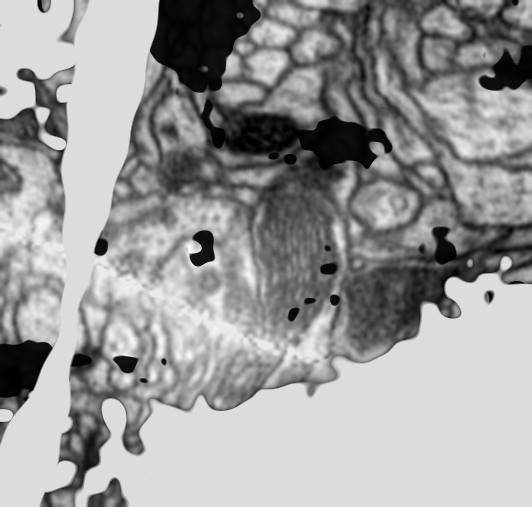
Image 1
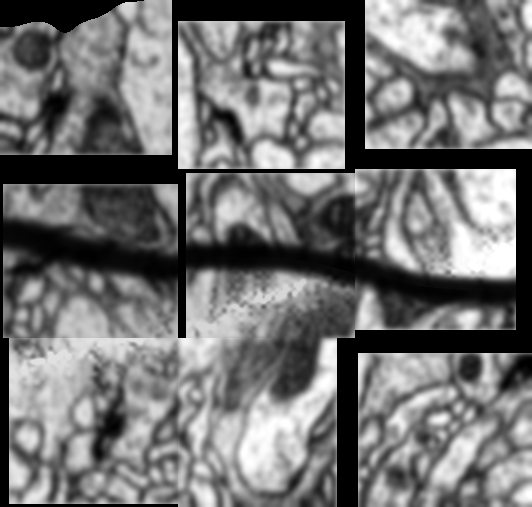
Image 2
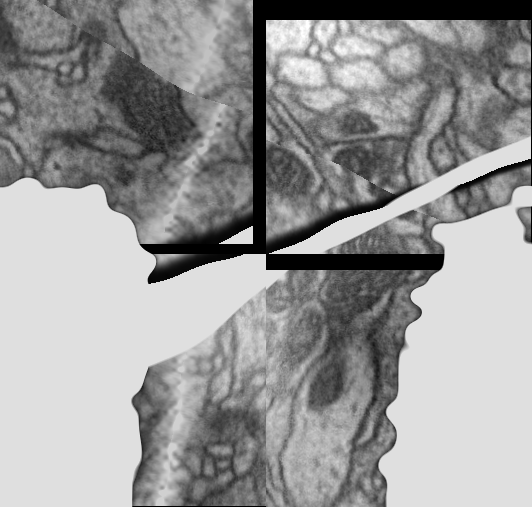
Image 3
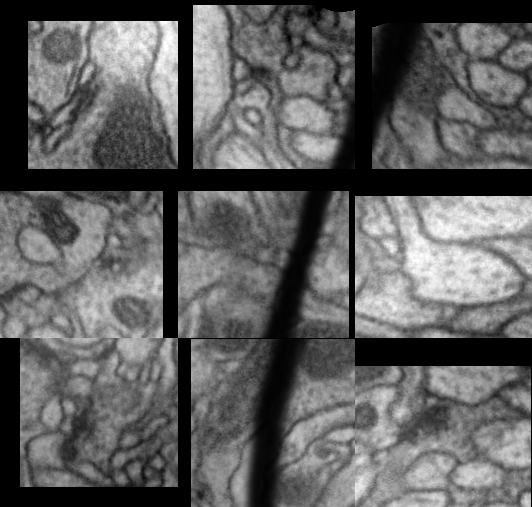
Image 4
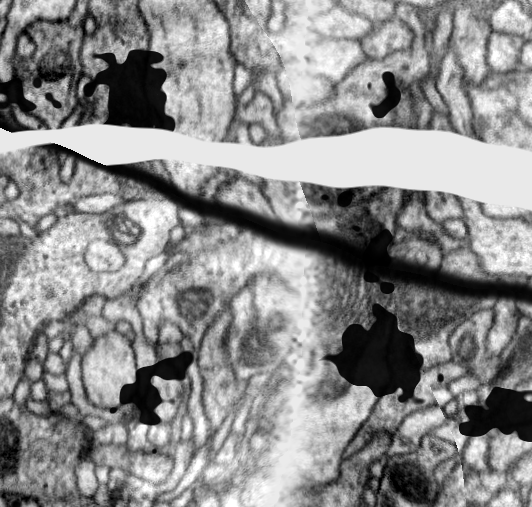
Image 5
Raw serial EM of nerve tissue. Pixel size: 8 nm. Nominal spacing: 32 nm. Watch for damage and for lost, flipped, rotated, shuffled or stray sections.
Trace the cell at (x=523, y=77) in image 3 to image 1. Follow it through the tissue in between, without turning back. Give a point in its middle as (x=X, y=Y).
(x=434, y=55)

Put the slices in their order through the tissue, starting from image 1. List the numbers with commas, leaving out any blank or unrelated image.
1, 5, 4, 2, 3

